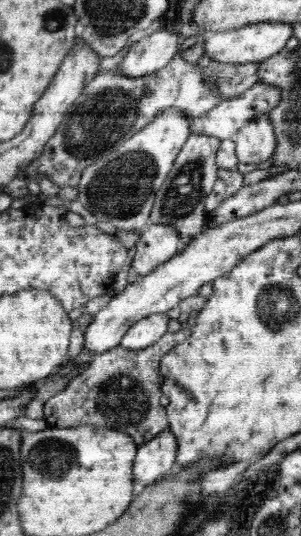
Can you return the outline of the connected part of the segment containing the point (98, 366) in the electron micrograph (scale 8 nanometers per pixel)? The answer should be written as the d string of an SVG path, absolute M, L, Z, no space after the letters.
M192 328L185 331L167 332L161 339L158 339L153 345L140 350L128 350L121 346L113 347L105 353L94 354L90 363L84 371L75 375L63 391L53 395L44 403L44 419L49 428L73 428L81 425L101 425L111 430L119 431L130 435L139 447L141 444L148 443L162 431L168 429L168 417L166 407L161 406L159 397L161 397L161 358L169 353L169 350L183 343L189 335L192 334Z

